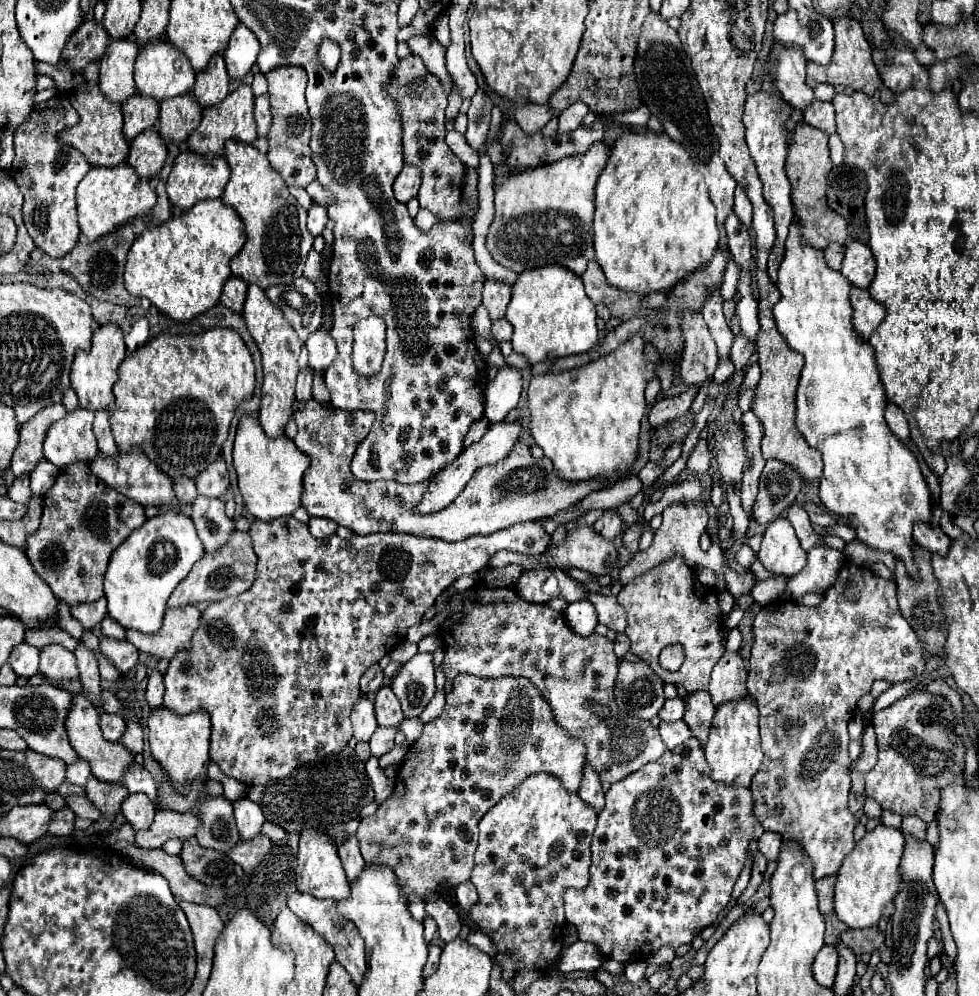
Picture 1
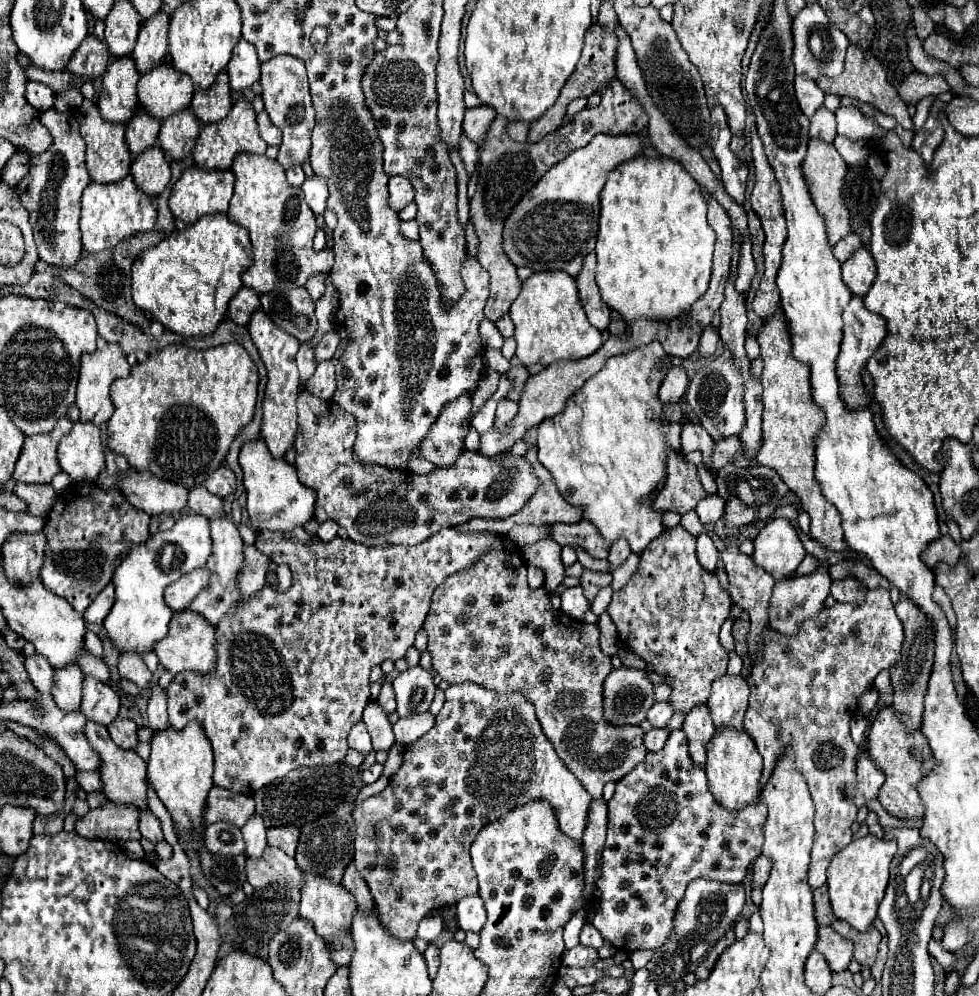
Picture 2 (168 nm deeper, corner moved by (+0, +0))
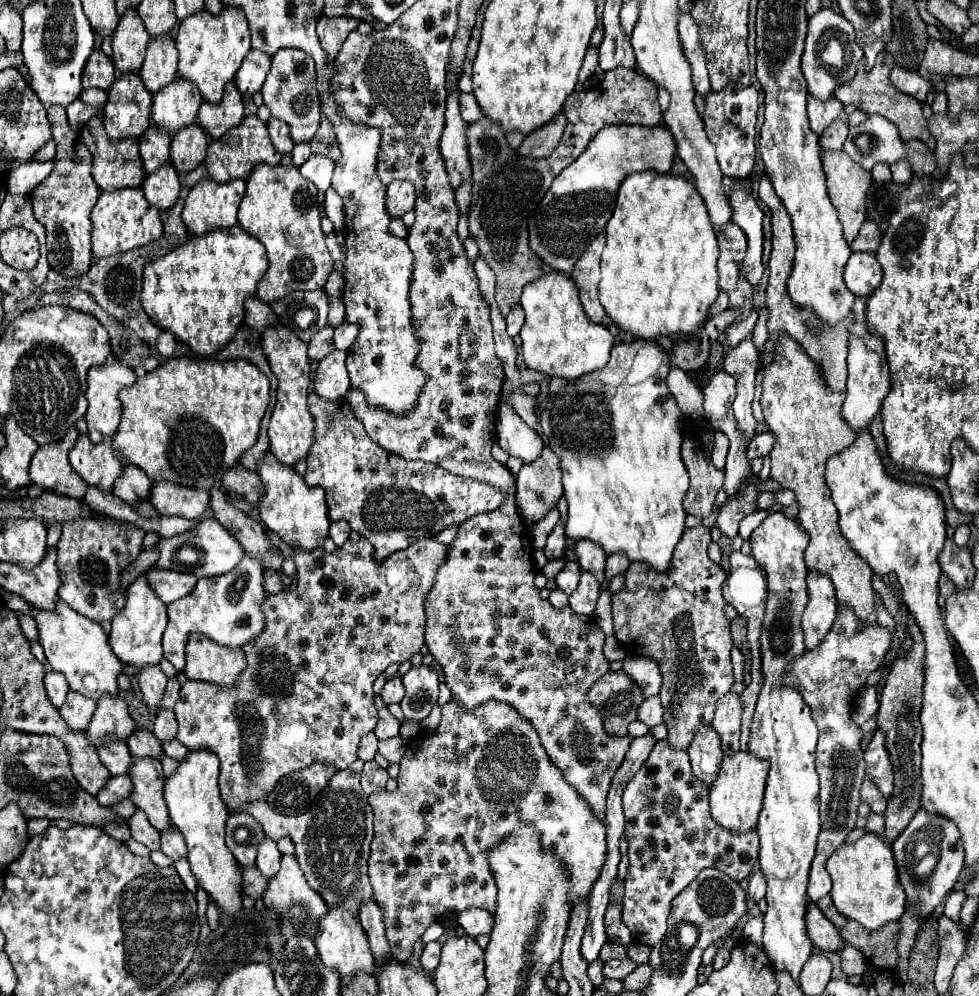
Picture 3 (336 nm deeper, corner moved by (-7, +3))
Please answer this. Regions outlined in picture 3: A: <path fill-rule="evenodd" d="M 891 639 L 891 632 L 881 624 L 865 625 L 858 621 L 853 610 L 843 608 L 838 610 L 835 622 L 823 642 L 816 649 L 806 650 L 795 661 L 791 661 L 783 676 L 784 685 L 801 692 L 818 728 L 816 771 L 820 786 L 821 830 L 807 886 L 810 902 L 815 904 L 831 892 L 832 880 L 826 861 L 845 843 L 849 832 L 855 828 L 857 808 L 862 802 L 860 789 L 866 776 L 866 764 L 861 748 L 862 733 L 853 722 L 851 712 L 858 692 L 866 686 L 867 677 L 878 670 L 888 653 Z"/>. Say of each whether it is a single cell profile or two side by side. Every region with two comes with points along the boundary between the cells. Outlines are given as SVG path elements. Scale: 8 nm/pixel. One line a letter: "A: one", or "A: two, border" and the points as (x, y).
A: one

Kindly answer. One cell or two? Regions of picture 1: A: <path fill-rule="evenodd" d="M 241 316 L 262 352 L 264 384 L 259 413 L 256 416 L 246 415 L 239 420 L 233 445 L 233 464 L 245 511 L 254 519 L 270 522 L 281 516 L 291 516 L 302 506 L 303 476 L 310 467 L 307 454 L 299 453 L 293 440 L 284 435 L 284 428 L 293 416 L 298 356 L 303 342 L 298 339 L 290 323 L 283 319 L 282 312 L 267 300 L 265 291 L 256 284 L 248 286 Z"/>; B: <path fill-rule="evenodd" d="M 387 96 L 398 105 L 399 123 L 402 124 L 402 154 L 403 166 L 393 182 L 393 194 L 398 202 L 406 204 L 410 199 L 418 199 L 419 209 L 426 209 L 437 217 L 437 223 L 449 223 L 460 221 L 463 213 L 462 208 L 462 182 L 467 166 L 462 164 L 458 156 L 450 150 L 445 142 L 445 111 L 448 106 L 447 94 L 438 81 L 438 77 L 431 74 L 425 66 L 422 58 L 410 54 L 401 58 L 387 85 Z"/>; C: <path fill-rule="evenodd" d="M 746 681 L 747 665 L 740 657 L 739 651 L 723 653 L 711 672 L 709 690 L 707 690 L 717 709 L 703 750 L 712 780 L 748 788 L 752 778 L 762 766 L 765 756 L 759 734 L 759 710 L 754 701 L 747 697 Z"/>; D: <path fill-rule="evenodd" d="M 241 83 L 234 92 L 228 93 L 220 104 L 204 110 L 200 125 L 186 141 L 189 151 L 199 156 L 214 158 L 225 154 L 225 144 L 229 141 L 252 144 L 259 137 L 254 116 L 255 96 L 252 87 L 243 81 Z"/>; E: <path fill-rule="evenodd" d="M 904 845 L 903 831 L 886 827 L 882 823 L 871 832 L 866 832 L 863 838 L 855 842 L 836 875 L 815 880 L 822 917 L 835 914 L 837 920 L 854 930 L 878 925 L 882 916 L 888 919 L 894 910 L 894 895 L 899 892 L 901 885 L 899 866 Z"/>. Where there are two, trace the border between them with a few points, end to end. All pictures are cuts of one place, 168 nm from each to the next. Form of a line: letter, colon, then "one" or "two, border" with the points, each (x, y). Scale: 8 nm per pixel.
A: two, border (256, 416), (261, 428), (267, 435), (283, 435)
B: two, border (405, 165), (412, 164), (418, 169), (420, 180), (416, 196)
C: two, border (747, 698), (741, 699), (738, 702), (725, 702), (717, 707)
D: one
E: two, border (836, 875), (832, 898), (833, 911), (835, 913)

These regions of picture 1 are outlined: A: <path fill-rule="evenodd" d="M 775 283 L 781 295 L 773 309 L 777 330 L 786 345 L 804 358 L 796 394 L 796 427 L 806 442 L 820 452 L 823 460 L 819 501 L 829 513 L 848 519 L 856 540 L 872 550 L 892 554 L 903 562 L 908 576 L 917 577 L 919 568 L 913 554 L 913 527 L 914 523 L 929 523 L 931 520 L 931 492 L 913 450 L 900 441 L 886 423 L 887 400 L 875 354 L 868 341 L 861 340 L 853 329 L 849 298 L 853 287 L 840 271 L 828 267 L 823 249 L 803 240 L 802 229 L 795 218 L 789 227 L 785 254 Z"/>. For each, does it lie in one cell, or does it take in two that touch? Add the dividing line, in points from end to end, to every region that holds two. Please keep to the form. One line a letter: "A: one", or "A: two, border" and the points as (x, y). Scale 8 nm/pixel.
A: one

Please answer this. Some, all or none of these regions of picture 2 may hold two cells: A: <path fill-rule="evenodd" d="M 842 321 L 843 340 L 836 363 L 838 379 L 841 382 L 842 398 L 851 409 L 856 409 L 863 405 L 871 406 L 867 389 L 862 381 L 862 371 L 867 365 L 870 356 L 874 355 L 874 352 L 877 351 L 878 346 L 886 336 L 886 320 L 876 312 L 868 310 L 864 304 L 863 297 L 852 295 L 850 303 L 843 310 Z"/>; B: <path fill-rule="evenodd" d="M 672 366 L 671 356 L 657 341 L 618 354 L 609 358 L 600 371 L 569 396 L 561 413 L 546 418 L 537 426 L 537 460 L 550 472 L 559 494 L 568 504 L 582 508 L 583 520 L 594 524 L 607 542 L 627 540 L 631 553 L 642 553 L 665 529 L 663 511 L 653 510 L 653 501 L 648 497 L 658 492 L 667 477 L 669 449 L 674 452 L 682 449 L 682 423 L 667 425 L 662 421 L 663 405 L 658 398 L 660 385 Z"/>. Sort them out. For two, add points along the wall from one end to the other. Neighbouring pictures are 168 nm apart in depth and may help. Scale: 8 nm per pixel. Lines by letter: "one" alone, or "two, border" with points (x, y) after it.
A: one
B: one

